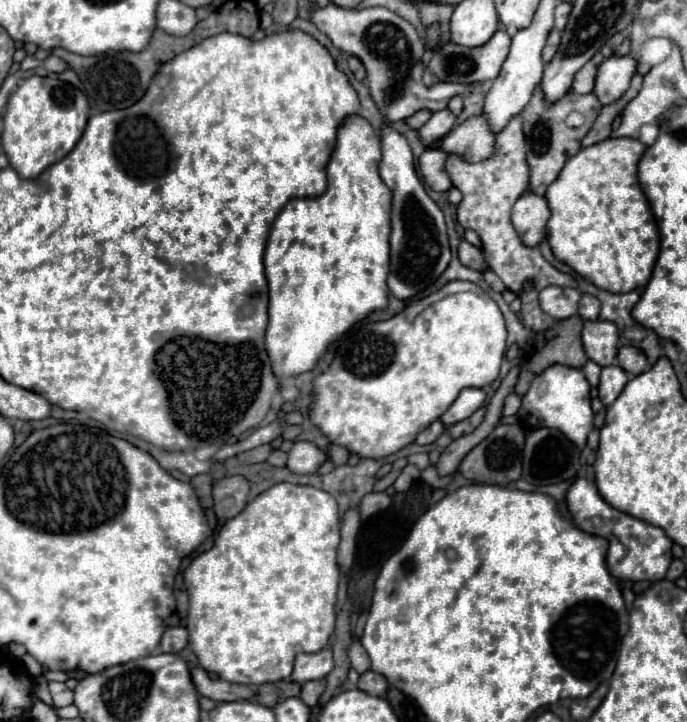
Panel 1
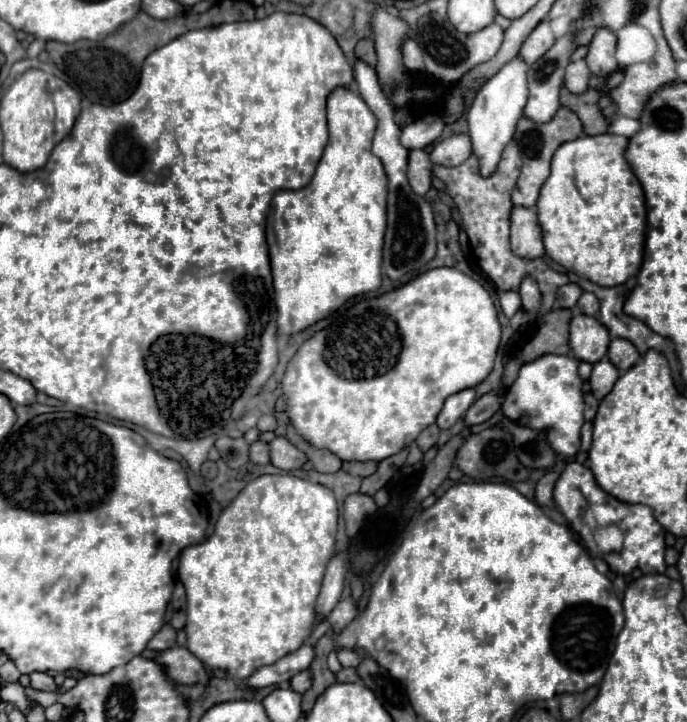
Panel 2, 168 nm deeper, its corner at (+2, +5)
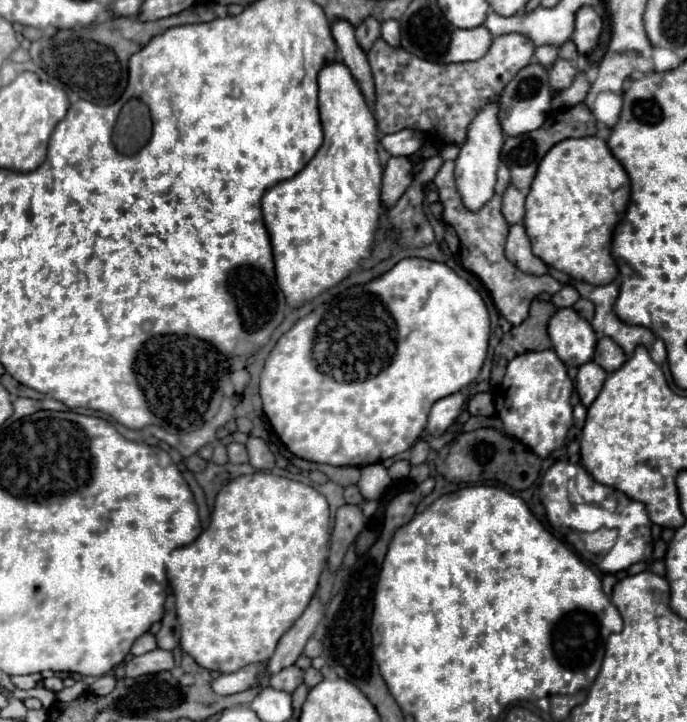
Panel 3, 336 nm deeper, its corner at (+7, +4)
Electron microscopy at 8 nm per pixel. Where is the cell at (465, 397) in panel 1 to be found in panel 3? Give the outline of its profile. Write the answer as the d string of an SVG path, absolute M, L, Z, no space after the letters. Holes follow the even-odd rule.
M454 393L454 395L448 395L448 397L436 401L428 415L426 431L434 437L442 435L454 423L454 419L462 413L464 403L466 403L466 397L462 393Z

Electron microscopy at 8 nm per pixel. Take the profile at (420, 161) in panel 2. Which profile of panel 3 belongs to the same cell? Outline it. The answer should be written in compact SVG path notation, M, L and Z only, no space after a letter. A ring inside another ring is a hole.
M390 157L382 179L382 201L386 207L396 205L412 183L412 163L406 157Z

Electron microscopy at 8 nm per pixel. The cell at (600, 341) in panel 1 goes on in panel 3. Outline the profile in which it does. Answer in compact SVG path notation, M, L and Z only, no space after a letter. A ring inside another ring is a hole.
M572 307L556 311L548 323L548 335L556 355L560 355L566 365L580 367L592 361L598 341L596 333L592 325Z

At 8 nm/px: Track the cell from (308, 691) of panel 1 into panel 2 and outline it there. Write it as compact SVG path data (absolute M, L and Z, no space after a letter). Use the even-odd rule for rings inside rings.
M303 670L303 672L295 674L289 682L291 682L291 688L293 688L295 692L303 694L305 690L309 690L309 688L311 688L311 672L309 672L309 670Z

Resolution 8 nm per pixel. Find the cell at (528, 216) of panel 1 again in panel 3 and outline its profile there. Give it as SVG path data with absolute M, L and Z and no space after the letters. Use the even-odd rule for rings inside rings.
M520 223L512 225L510 231L508 231L506 257L508 257L510 263L520 267L520 271L526 271L526 273L532 273L532 275L544 275L546 269L548 269L546 263L532 253L526 229Z

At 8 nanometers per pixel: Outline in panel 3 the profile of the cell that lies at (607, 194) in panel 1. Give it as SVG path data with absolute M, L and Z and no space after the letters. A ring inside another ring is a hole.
M600 137L564 139L556 143L540 161L536 179L525 201L523 225L532 241L532 251L546 265L568 273L574 279L590 285L608 285L616 279L618 267L612 259L612 237L618 223L624 219L630 203L630 179L624 167L614 159L608 145Z

